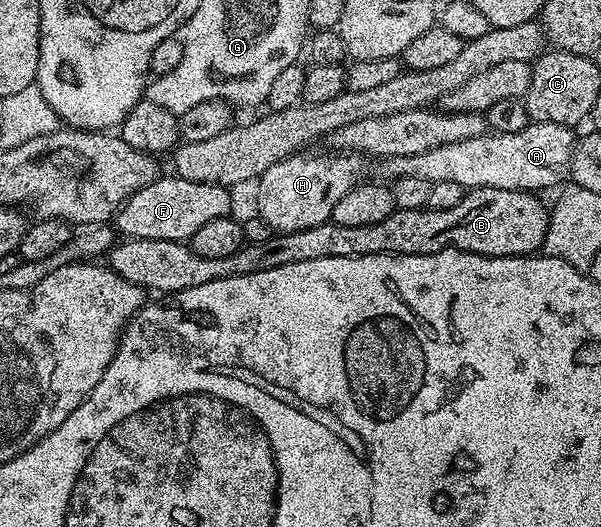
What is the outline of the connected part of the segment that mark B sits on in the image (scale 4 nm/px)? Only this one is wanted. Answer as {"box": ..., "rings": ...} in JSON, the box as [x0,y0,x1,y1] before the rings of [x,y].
{"box":[107,188,551,296],"rings":[[[473,188],[462,197],[459,204],[455,204],[455,208],[443,208],[442,210],[431,210],[422,208],[419,210],[394,210],[391,216],[387,216],[387,220],[383,220],[379,224],[362,224],[359,228],[347,228],[340,226],[333,221],[327,221],[319,224],[315,228],[303,228],[303,232],[287,232],[286,234],[274,233],[271,240],[259,240],[258,242],[245,242],[235,252],[231,252],[231,256],[199,256],[194,252],[192,245],[185,242],[172,242],[171,240],[151,240],[150,238],[131,238],[120,241],[114,245],[113,249],[107,255],[107,265],[109,269],[115,271],[119,276],[123,276],[123,280],[131,280],[131,284],[144,288],[146,291],[162,290],[165,296],[177,296],[184,292],[187,288],[199,288],[199,284],[211,284],[211,280],[227,280],[231,276],[251,276],[255,272],[267,272],[271,268],[283,268],[283,264],[303,264],[303,260],[319,260],[320,258],[334,258],[335,256],[347,256],[348,258],[358,258],[359,256],[371,256],[372,254],[434,254],[440,250],[466,250],[472,254],[486,254],[492,258],[519,258],[522,256],[533,256],[544,247],[545,237],[549,231],[549,215],[551,213],[548,205],[544,206],[540,202],[536,193],[527,190],[508,190],[507,188]]]}

